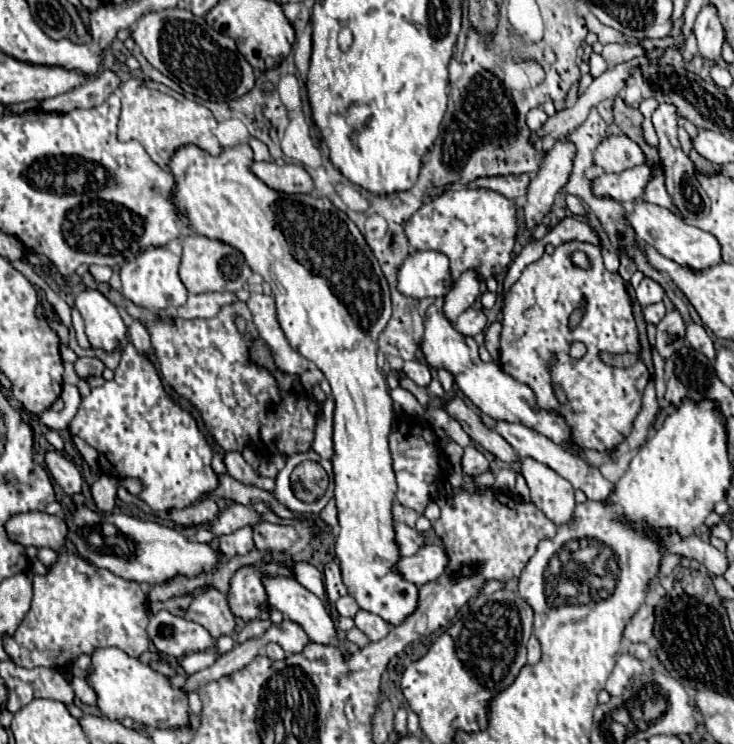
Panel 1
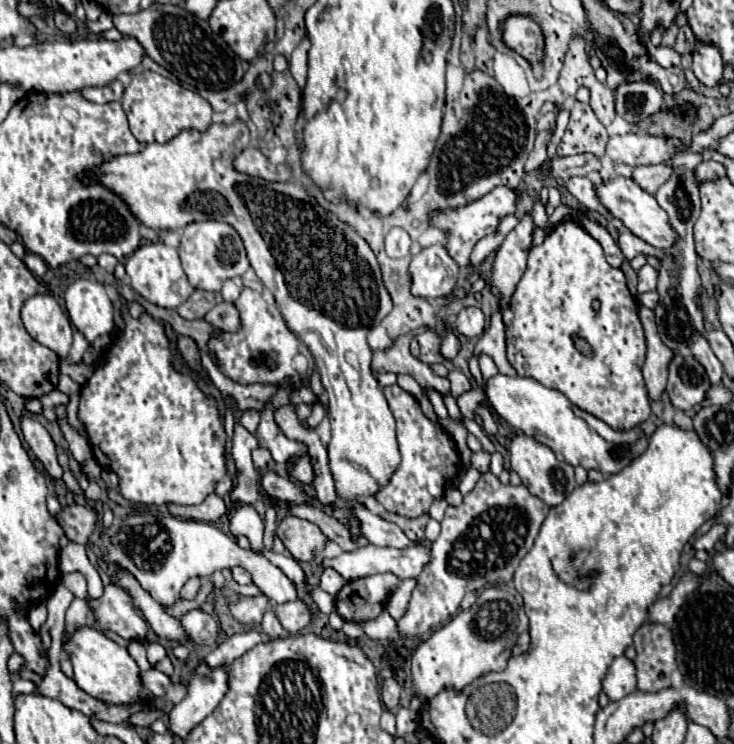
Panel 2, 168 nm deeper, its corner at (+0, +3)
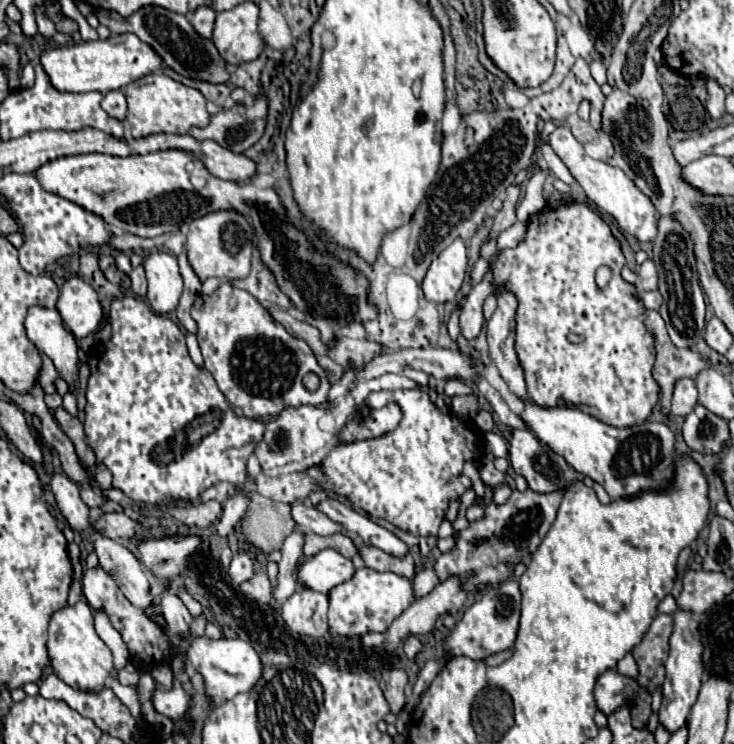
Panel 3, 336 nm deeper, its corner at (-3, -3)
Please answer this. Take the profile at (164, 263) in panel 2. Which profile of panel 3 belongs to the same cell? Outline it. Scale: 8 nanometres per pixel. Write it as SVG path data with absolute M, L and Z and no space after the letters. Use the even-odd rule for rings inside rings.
M167 252L149 254L143 260L149 290L147 300L159 314L169 314L177 308L183 294L183 278L179 272L177 256Z

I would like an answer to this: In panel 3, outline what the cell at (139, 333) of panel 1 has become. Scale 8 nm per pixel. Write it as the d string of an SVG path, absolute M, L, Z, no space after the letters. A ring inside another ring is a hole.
M139 266L139 268L135 268L131 274L129 274L129 278L131 278L131 284L133 284L133 292L135 292L135 296L139 298L139 300L145 300L145 292L147 292L147 280L145 280L145 270L143 270L143 266Z

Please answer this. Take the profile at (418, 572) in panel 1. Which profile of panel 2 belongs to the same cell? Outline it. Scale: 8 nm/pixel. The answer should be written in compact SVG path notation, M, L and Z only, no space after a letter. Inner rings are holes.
M368 544L368 546L358 548L354 552L342 552L338 558L324 558L322 568L334 568L348 582L358 580L358 578L366 578L366 576L372 576L372 574L382 574L382 572L392 572L400 580L406 580L406 578L416 578L422 572L422 568L428 564L428 560L430 560L430 554L422 544L414 544L414 546L408 546L404 550L374 548L372 544Z

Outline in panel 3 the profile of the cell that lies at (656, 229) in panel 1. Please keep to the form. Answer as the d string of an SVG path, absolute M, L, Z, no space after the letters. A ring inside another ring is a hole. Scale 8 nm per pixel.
M559 124L555 128L555 132L549 136L549 144L553 146L555 154L565 162L565 166L575 176L579 186L585 190L587 198L591 202L595 202L601 210L611 214L623 232L635 236L639 242L653 242L655 240L655 236L657 236L657 210L655 210L653 202L633 184L631 178L627 178L621 170L617 170L601 160L589 158L583 150L581 142L577 142L577 138L571 134L571 130L565 124Z

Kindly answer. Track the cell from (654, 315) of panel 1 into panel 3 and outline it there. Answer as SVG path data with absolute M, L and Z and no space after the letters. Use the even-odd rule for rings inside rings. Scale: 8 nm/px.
M659 290L645 292L645 294L643 294L643 304L645 304L645 308L649 308L649 310L659 310L661 302L663 302L663 298L661 298Z

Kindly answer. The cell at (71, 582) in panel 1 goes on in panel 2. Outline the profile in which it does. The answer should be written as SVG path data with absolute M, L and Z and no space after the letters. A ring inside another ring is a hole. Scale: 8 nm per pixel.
M110 584L104 588L104 596L92 600L94 608L94 628L96 630L112 630L124 640L140 640L146 638L148 624L132 604L132 598L118 584Z

